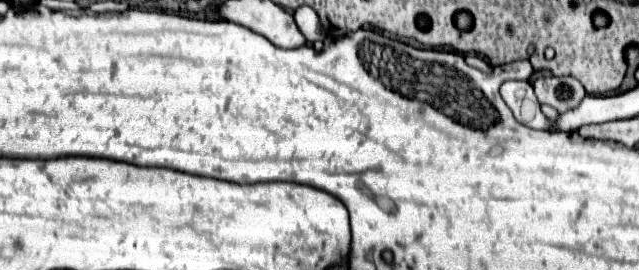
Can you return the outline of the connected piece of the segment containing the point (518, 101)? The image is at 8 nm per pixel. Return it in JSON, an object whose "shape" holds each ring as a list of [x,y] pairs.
{"shape":[[[505,81],[501,85],[501,97],[507,103],[507,107],[513,111],[515,119],[521,121],[523,125],[529,125],[531,129],[547,129],[547,131],[557,125],[557,121],[551,121],[541,113],[539,101],[529,81]]]}

